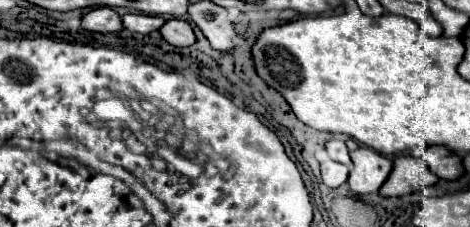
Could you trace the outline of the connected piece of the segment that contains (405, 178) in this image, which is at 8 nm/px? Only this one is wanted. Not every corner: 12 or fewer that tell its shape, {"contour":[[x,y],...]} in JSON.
{"contour":[[399,155],[379,189],[401,197],[435,185],[437,175],[413,155]]}

